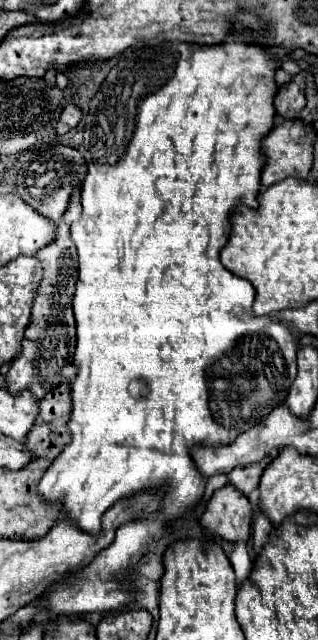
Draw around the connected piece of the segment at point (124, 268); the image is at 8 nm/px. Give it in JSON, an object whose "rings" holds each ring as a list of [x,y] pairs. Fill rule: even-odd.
{"rings":[[[239,32],[227,36],[223,44],[215,44],[215,46],[189,44],[189,42],[153,42],[143,46],[141,50],[125,52],[119,60],[115,60],[99,92],[89,102],[89,114],[85,116],[85,142],[83,142],[85,162],[87,162],[87,176],[81,184],[83,212],[81,212],[81,218],[71,224],[71,236],[79,254],[79,278],[77,278],[75,296],[73,296],[73,312],[77,320],[75,362],[79,362],[79,372],[75,382],[71,384],[73,412],[67,424],[71,432],[71,442],[63,448],[63,452],[55,458],[51,468],[45,472],[39,484],[39,492],[51,502],[61,502],[65,510],[65,518],[91,534],[99,534],[101,516],[107,512],[107,508],[111,508],[121,498],[127,498],[147,488],[165,488],[165,498],[163,498],[161,512],[157,516],[145,522],[123,524],[117,530],[113,544],[103,552],[99,552],[99,556],[95,556],[95,560],[87,568],[73,574],[65,582],[55,584],[43,596],[43,604],[45,604],[43,608],[49,616],[59,616],[59,614],[79,616],[85,612],[109,612],[125,606],[133,596],[131,592],[127,592],[127,580],[117,578],[113,572],[127,576],[133,570],[131,558],[147,550],[155,534],[163,530],[165,522],[191,510],[203,496],[207,480],[197,472],[189,450],[199,442],[205,446],[231,444],[241,432],[261,422],[275,406],[285,402],[289,386],[297,376],[295,354],[299,348],[299,340],[293,336],[293,332],[285,324],[273,322],[269,316],[267,318],[253,316],[251,306],[255,298],[255,288],[249,284],[249,280],[231,274],[219,260],[219,252],[227,244],[227,238],[231,232],[231,222],[229,222],[231,210],[239,204],[247,204],[252,209],[259,207],[257,202],[257,194],[261,188],[259,168],[263,168],[263,152],[259,152],[259,144],[263,144],[263,136],[271,132],[273,120],[275,120],[273,98],[275,98],[275,92],[279,90],[275,82],[277,68],[279,66],[273,60],[273,56],[265,48],[261,48],[259,42],[247,40]]]}

